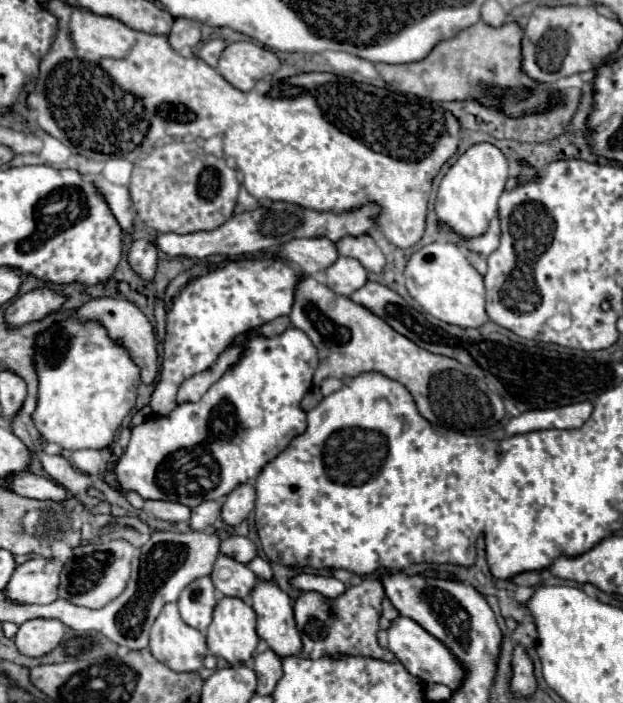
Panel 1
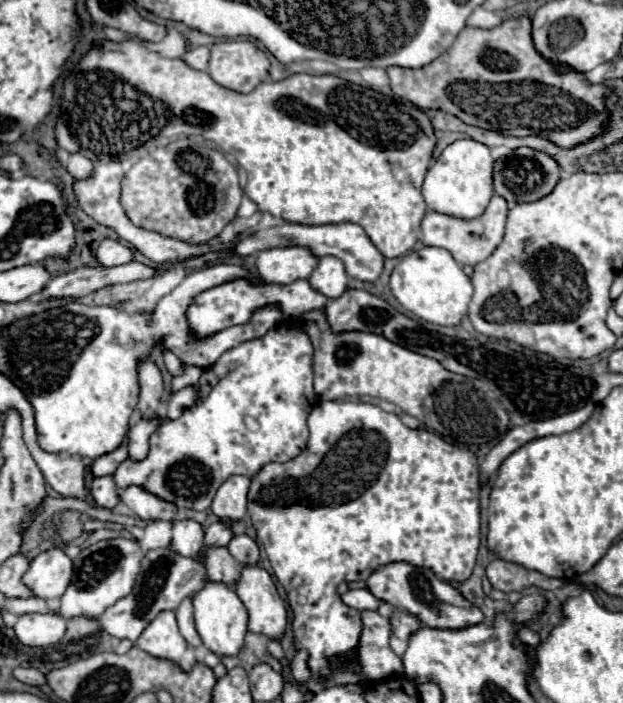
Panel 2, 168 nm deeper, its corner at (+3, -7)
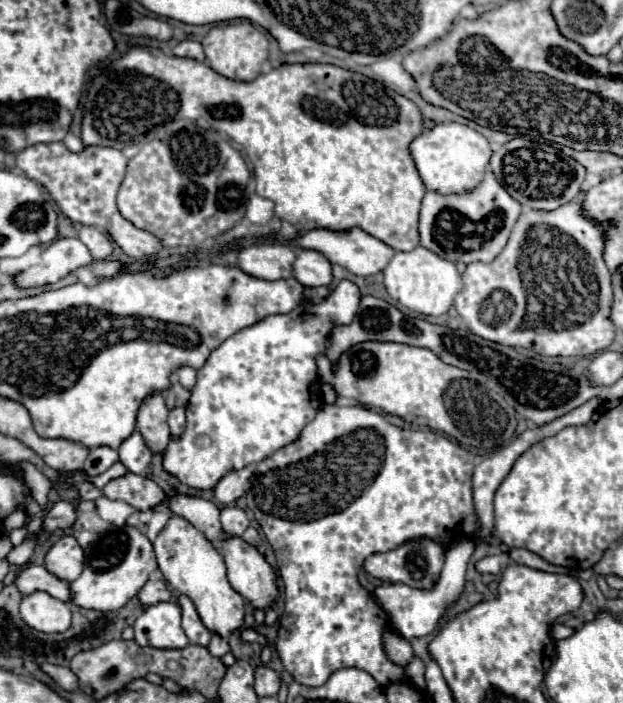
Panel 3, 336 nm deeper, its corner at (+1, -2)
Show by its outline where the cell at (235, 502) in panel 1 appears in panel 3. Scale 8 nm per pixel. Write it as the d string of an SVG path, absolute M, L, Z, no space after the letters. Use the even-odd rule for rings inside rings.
M244 467L240 471L230 471L226 477L222 477L220 483L214 487L216 501L222 505L232 505L236 499L240 499L250 487L250 475L252 471Z

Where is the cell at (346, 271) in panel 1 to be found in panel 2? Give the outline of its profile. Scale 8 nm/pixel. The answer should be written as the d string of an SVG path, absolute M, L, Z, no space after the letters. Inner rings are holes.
M336 256L318 258L314 272L308 276L308 284L328 298L338 298L348 284L344 264Z

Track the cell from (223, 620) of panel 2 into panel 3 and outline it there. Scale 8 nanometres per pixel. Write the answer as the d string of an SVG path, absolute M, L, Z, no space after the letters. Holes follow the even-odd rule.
M174 515L164 531L154 541L154 551L158 559L158 569L162 571L166 583L192 599L196 605L196 611L206 625L208 631L230 637L234 631L242 629L244 625L244 599L232 589L228 577L226 577L226 565L218 549L214 549L200 531L196 531L184 517Z

